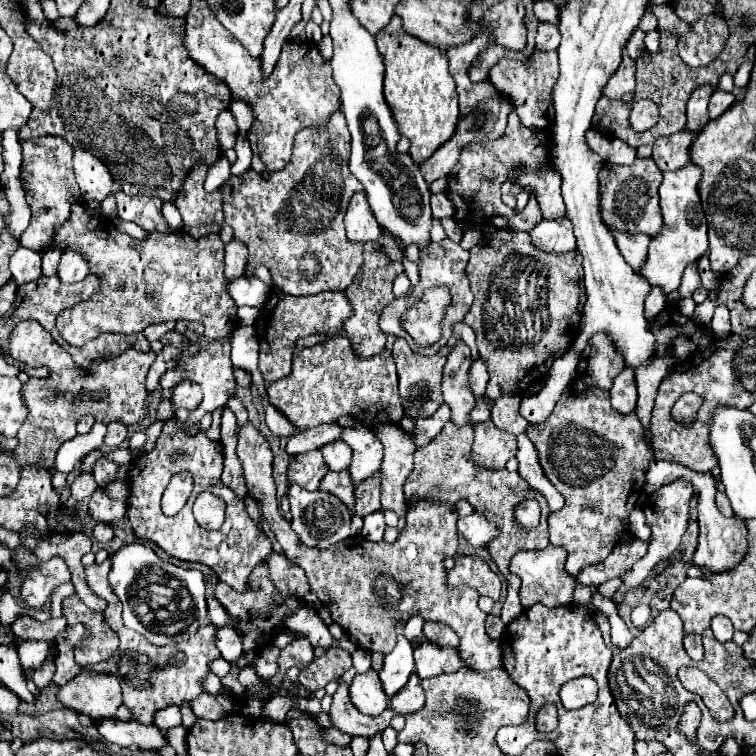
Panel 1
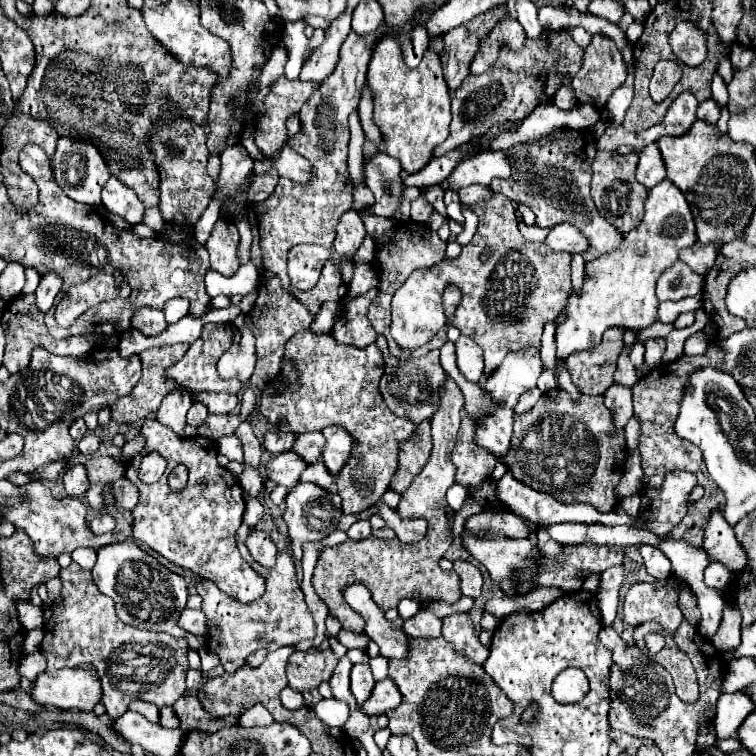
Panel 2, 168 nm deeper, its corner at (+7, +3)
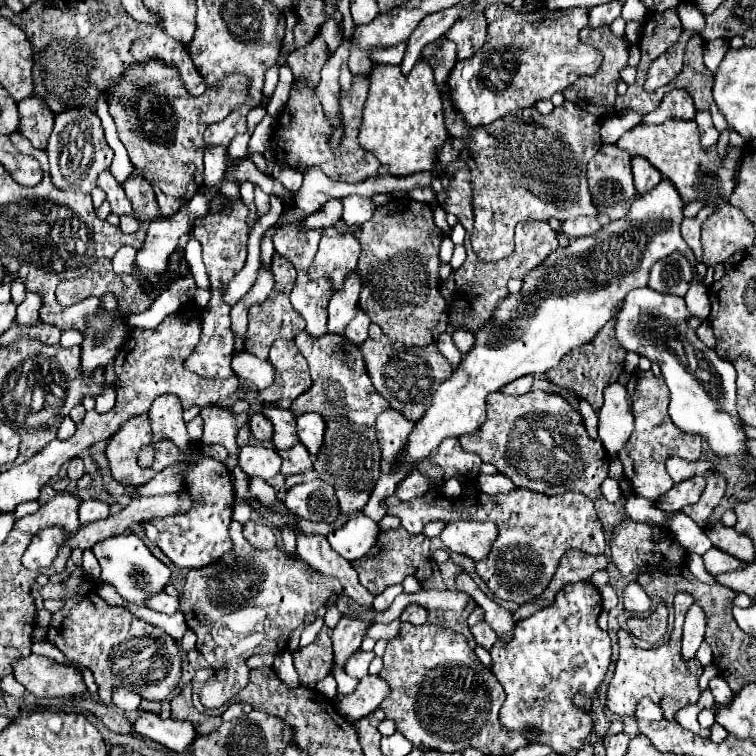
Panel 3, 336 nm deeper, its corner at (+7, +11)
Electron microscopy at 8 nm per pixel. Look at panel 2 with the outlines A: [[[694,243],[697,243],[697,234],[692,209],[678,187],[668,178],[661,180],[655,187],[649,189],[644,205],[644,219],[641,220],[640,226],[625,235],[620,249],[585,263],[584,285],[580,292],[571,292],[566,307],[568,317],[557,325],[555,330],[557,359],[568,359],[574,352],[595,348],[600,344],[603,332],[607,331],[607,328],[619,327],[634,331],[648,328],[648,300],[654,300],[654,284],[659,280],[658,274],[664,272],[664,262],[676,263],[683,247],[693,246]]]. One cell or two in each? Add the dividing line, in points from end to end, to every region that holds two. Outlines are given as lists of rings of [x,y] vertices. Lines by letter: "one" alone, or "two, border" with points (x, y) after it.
A: one

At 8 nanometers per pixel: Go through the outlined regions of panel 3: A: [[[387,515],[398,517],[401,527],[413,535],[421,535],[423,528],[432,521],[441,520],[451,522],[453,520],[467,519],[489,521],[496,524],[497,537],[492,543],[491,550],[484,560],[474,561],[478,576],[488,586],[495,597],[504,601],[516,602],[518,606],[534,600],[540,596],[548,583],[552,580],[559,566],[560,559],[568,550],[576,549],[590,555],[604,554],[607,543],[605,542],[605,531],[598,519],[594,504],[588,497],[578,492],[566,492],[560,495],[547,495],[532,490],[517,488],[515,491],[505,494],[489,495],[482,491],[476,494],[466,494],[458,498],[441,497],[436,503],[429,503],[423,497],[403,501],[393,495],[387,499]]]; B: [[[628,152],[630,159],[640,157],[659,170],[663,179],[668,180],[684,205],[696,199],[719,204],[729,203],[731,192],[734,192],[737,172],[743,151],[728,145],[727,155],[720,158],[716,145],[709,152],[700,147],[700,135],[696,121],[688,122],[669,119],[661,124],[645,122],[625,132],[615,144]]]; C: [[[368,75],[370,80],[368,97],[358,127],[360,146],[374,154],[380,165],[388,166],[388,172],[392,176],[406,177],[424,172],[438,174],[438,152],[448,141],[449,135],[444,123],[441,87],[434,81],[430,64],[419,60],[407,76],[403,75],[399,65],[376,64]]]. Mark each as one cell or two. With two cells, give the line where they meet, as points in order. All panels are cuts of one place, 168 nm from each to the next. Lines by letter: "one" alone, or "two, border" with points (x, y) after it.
A: one
B: one
C: one

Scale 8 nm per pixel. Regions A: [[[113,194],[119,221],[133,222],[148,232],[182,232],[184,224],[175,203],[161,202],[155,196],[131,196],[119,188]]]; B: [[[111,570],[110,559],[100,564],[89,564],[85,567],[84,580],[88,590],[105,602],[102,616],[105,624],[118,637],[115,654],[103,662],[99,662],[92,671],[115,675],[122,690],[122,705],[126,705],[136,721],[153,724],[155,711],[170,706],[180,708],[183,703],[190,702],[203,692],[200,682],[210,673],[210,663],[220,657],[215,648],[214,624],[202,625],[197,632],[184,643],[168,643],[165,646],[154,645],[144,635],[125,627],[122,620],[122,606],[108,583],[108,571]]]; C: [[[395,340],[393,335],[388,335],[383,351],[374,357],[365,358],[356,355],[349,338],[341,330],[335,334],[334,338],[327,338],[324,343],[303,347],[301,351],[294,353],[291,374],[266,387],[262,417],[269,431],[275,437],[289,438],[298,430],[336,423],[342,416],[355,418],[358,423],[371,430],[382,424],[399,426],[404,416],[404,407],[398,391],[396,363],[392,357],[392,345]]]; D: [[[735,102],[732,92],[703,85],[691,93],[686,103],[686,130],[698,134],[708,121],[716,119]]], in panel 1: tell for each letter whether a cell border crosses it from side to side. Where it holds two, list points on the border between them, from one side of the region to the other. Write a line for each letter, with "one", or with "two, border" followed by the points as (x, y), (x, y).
A: two, border (162, 202), (159, 207), (160, 215), (170, 231)
B: one
C: two, border (265, 398), (281, 414), (298, 429)
D: two, border (715, 89), (710, 94), (707, 103), (707, 113), (710, 119)

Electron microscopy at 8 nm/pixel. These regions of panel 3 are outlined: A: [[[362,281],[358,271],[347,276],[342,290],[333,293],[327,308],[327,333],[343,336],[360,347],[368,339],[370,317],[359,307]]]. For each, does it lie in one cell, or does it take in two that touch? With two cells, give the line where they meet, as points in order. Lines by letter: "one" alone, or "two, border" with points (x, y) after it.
A: two, border (358, 306), (355, 316), (347, 324), (343, 334)

